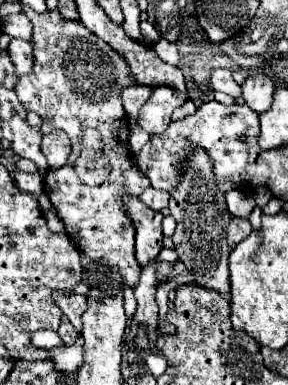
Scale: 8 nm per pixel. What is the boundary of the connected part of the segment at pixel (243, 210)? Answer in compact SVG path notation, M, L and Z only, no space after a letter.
M236 189L226 193L226 203L228 203L228 211L232 217L244 217L244 219L248 219L252 209L256 207L256 201L250 195L236 191Z

